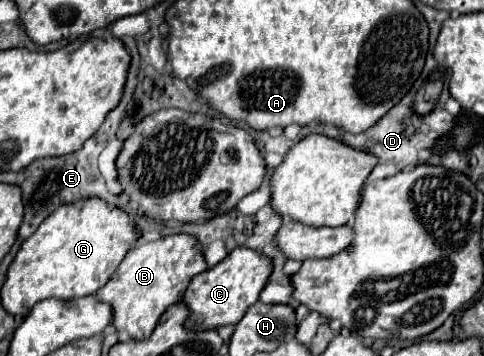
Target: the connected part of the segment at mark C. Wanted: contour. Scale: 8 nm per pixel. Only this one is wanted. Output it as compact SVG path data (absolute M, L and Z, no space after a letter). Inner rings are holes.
M235 248L217 266L207 268L189 282L183 296L183 302L189 308L189 318L185 326L195 332L235 326L241 316L245 316L247 308L257 302L259 292L267 284L269 274L271 260L267 256L257 256L257 252L249 252L247 248Z

